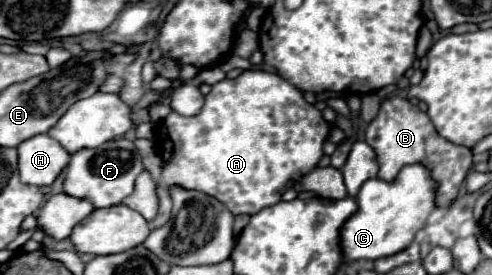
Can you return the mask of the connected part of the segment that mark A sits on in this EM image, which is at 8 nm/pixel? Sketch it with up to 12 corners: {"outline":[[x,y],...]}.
{"outline":[[267,69],[223,79],[155,147],[169,187],[277,205],[335,123]]}

